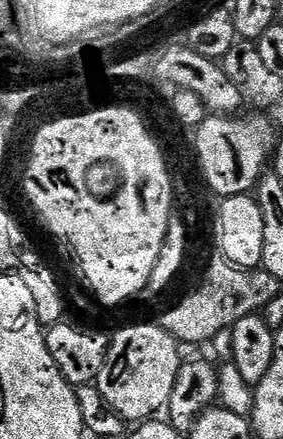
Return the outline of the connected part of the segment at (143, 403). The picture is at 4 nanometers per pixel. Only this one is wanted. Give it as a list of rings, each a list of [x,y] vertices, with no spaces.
[[[160,323],[153,324],[133,324],[130,328],[121,328],[117,333],[112,333],[109,342],[109,353],[103,362],[103,370],[99,370],[96,378],[96,385],[103,394],[103,398],[107,398],[107,402],[117,411],[122,421],[142,422],[150,418],[156,417],[157,412],[166,407],[171,398],[171,390],[177,381],[177,375],[181,372],[183,363],[182,345],[174,338],[166,329],[161,327]]]

